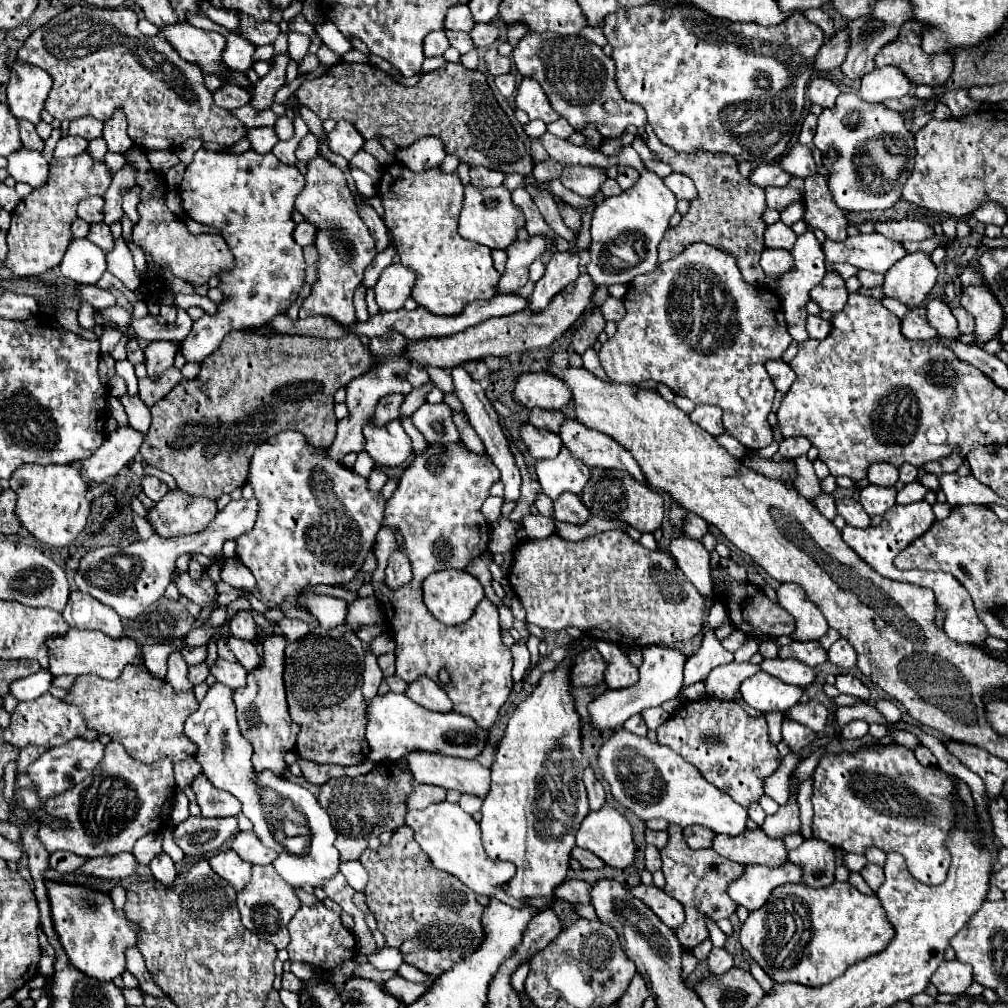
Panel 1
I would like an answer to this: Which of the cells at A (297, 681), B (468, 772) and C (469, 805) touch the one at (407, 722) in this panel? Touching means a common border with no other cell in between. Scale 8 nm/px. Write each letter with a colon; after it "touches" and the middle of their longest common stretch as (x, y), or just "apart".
A: touches (363, 730)
B: touches (441, 754)
C: apart

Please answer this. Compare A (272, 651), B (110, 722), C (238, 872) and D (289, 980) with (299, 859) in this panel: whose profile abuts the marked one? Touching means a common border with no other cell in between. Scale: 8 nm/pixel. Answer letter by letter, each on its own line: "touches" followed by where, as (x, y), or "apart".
A: touches (248, 743)
B: touches (186, 734)
C: apart
D: apart

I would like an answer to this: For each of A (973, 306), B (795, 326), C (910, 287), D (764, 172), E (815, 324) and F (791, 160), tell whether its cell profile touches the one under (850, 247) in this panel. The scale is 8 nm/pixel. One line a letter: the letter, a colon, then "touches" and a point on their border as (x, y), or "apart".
A: apart
B: touches (823, 252)
C: touches (895, 262)
D: apart
E: apart
F: apart

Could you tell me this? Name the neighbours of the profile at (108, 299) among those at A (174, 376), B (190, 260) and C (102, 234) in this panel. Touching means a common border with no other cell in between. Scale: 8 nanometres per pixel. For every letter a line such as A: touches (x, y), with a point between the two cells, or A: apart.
A: apart
B: apart
C: apart

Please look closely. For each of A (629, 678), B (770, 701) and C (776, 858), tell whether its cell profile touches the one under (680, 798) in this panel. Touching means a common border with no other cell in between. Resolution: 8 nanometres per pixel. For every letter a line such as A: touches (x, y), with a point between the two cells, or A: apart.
A: apart
B: apart
C: touches (730, 834)

